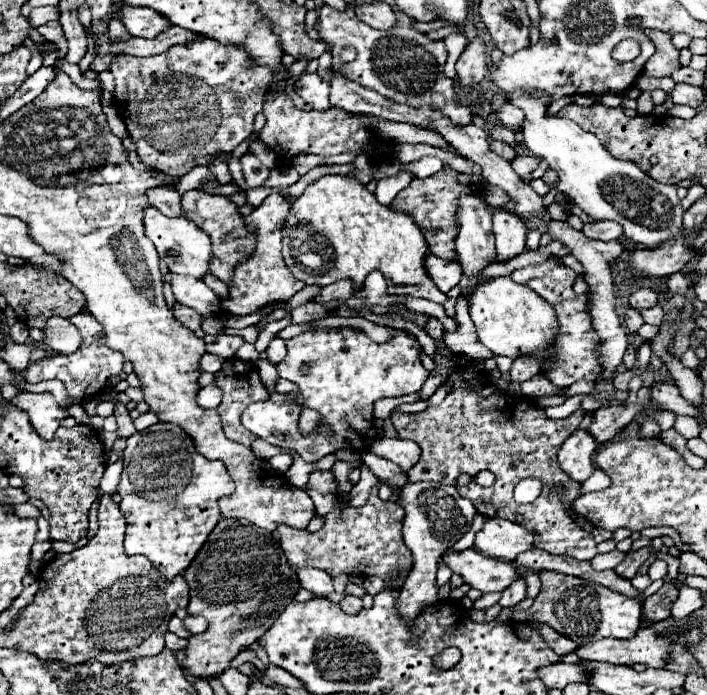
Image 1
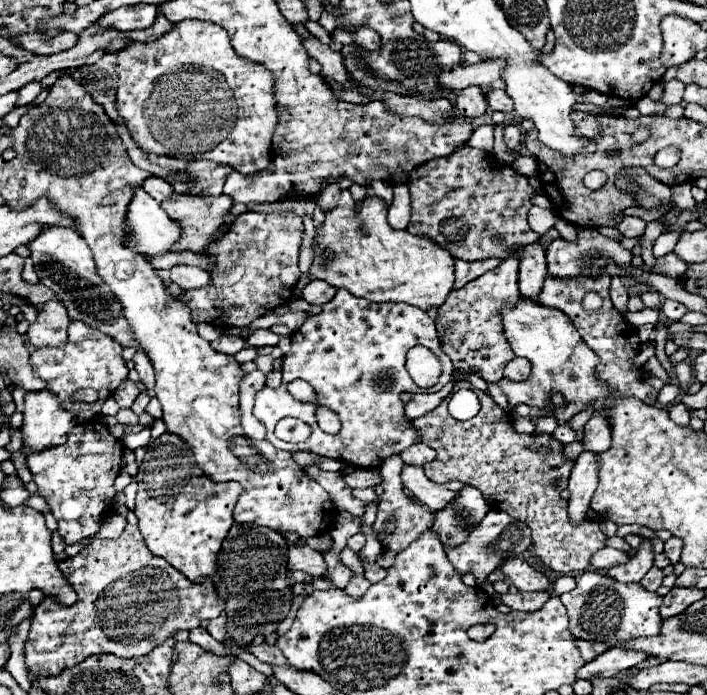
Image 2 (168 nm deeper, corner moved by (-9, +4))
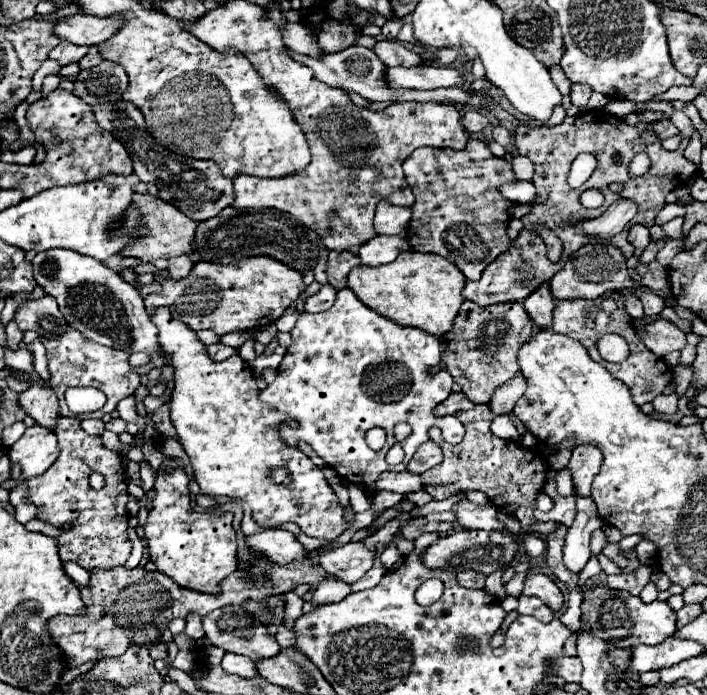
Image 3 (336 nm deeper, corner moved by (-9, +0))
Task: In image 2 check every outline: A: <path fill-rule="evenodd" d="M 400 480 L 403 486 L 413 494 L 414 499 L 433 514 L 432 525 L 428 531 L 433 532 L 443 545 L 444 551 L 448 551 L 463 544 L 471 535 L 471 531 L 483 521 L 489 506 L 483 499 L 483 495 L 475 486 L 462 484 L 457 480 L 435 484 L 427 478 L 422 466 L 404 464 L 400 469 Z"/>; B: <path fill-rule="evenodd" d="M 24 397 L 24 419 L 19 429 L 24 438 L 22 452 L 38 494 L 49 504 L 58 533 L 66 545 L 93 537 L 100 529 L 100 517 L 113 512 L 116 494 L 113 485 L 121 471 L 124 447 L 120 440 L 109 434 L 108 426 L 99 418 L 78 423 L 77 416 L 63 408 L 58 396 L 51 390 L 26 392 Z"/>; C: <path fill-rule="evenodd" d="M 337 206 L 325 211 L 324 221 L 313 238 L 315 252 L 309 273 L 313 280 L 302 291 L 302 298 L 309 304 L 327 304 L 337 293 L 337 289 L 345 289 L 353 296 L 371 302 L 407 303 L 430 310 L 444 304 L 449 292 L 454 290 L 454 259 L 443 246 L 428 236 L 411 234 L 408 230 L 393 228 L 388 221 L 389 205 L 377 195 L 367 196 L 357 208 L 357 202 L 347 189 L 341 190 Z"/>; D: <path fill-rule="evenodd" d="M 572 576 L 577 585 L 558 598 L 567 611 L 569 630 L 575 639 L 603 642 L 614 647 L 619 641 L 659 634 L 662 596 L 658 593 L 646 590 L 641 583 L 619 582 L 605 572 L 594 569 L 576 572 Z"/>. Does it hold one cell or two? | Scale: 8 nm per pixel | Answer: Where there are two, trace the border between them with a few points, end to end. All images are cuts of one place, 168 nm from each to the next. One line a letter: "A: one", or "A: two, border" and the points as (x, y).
A: two, border (464, 485), (443, 507), (432, 512)
B: two, border (77, 422), (68, 432), (66, 440), (61, 444), (39, 450), (32, 450), (24, 445)
C: two, border (313, 279), (323, 279), (336, 289)
D: one

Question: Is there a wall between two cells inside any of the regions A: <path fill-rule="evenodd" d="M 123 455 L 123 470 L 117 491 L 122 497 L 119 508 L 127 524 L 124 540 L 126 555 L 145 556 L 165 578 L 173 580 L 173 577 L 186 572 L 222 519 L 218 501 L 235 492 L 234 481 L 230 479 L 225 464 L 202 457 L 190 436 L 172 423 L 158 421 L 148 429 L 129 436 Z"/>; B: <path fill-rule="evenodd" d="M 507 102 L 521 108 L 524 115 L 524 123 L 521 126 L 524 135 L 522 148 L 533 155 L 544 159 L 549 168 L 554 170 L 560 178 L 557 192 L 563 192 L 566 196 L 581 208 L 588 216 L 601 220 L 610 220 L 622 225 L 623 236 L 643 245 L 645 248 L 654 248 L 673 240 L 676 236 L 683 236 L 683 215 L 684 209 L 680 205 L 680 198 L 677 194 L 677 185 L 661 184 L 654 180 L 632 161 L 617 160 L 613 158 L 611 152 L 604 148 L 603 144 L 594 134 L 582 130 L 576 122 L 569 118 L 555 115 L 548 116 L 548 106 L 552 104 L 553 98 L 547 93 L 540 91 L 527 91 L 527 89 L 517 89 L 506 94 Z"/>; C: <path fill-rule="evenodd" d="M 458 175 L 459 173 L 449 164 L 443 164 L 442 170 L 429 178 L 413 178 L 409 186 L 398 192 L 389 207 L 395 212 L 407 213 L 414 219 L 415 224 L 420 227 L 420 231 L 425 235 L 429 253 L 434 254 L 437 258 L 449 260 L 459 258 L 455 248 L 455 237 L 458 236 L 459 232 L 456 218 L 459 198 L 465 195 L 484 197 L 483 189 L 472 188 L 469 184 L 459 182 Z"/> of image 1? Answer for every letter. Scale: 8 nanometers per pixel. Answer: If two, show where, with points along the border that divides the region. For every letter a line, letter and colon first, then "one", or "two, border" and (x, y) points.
A: one
B: one
C: one

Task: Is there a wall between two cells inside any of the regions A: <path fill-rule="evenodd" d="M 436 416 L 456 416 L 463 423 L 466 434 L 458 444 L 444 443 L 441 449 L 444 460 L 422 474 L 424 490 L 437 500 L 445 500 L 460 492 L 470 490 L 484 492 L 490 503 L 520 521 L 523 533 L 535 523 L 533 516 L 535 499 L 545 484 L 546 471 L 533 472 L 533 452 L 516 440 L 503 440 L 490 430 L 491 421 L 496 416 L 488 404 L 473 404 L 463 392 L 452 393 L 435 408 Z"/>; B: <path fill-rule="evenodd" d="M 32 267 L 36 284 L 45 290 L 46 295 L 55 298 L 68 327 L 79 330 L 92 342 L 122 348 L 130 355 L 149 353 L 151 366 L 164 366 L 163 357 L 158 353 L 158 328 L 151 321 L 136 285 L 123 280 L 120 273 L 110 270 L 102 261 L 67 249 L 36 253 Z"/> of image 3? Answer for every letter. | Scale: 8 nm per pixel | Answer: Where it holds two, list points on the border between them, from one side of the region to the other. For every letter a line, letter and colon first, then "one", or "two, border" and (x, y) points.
A: one
B: one

